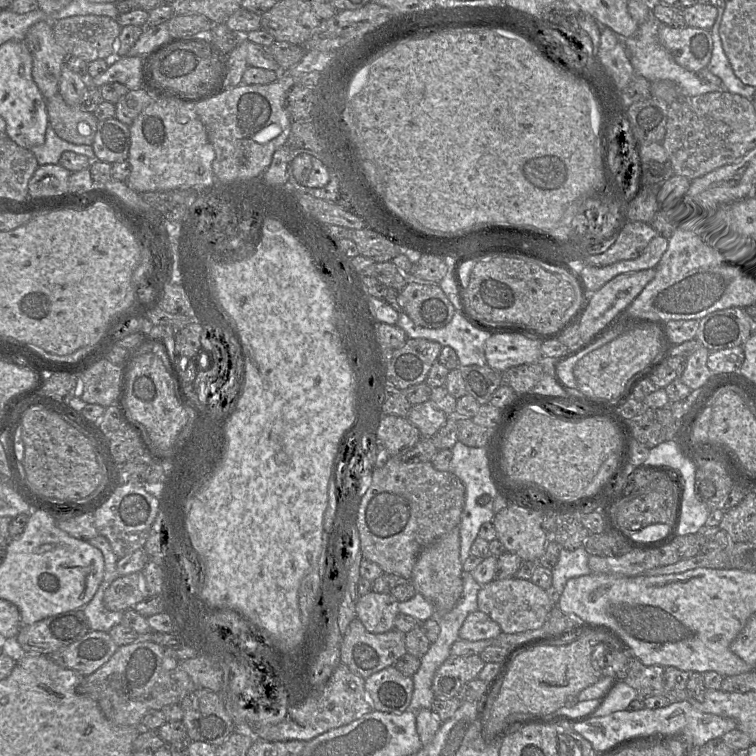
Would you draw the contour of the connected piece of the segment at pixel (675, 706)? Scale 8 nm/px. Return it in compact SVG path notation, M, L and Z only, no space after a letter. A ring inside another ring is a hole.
M687 700L677 701L658 709L624 710L602 717L593 716L573 725L573 730L588 740L596 753L629 739L667 737L684 741L697 754L697 749L709 740L720 738L734 729L737 729L737 724L733 719L702 712L694 708Z

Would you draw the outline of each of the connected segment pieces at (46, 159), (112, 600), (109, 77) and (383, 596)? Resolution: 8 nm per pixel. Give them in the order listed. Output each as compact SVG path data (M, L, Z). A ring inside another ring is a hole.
M48 124L45 134L45 142L42 145L34 146L31 149L39 166L53 164L57 165L63 152L72 151L89 158L90 166L99 161L93 151L92 145L75 145L61 139Z
M140 571L116 578L104 592L103 603L110 611L126 611L146 597L147 582Z
M115 57L111 60L108 69L89 79L90 86L102 87L105 84L118 82L125 85L129 90L141 89L140 65L142 57Z
M371 591L359 597L356 615L368 632L381 634L394 629L398 605L399 602L390 593Z

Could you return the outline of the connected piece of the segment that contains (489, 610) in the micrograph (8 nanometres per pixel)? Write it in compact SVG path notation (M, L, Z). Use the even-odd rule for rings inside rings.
M515 576L502 580L494 579L481 586L477 597L478 610L495 621L505 634L516 634L542 628L553 609L550 593L530 580L523 580Z

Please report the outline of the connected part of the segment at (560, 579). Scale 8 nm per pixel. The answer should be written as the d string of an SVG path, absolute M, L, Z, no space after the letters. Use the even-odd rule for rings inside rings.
M585 548L575 550L562 549L559 560L552 570L552 586L557 593L562 593L568 580L592 573L589 567L589 554Z

